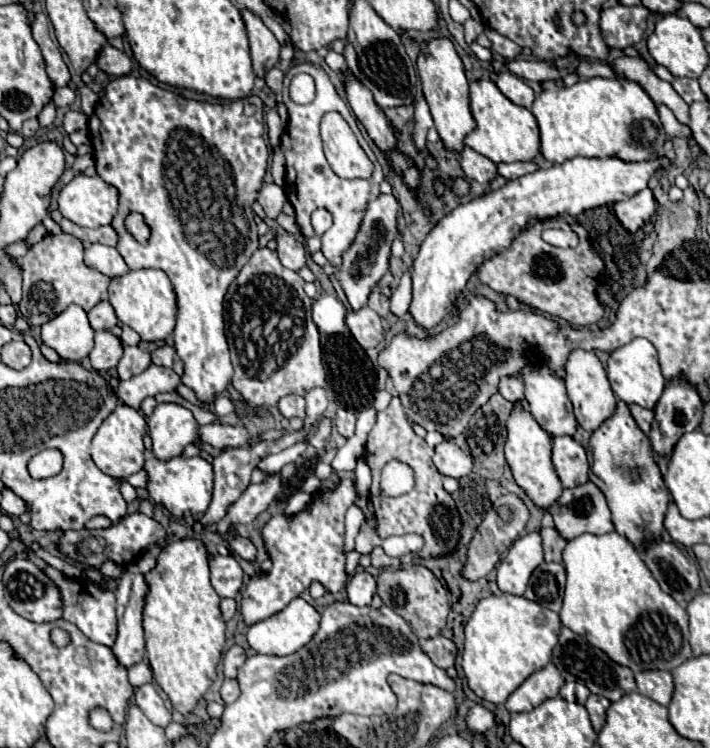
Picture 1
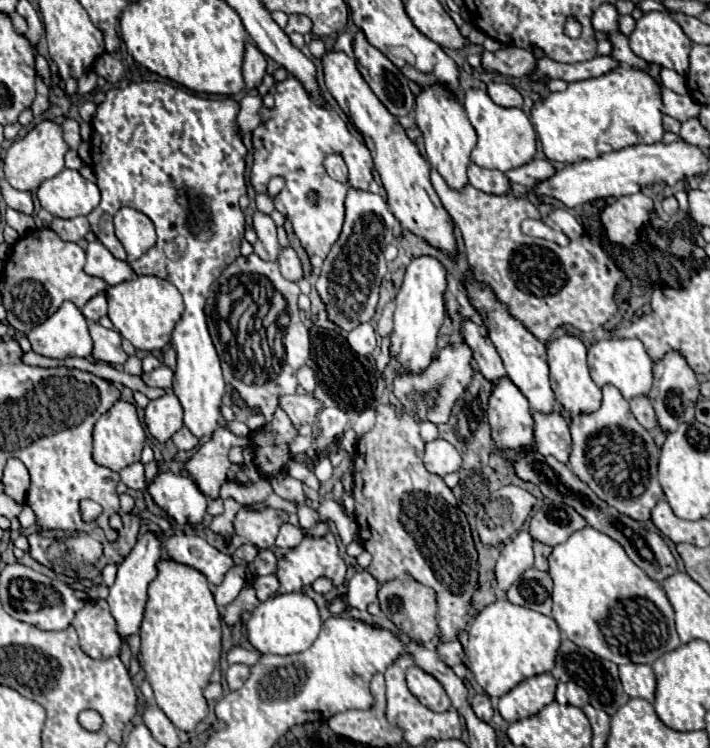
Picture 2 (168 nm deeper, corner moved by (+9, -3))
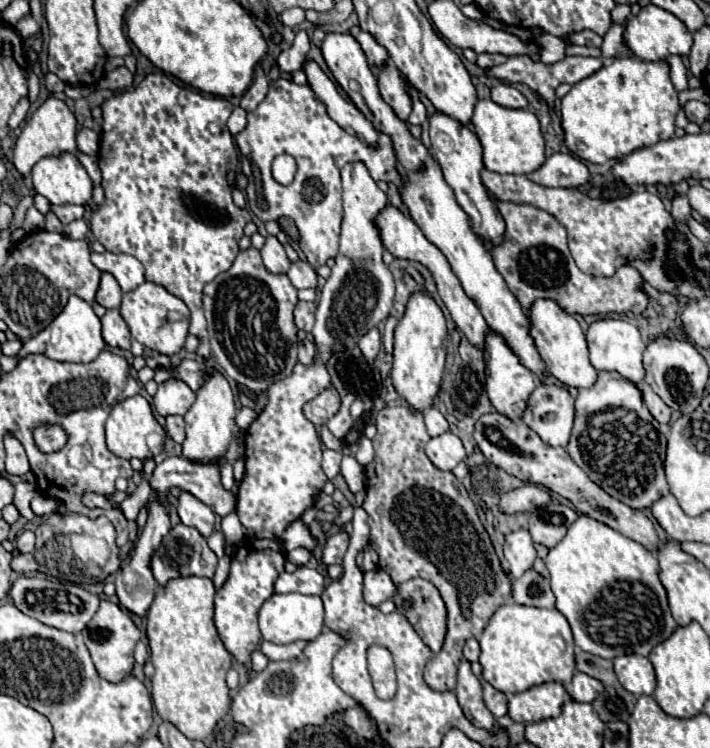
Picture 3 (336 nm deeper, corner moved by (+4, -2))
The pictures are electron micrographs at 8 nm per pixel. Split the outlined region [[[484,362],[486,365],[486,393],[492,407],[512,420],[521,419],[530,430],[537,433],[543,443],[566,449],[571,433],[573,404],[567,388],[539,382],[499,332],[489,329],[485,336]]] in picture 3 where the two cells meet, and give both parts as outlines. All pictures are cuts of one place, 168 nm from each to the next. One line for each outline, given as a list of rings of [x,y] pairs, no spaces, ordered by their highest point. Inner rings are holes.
[[[491,329],[487,331],[483,351],[486,365],[486,393],[492,407],[509,419],[520,419],[526,408],[526,399],[529,399],[529,395],[534,392],[539,380],[531,370],[521,364],[519,356],[513,352],[499,332]]]
[[[539,382],[529,399],[526,399],[526,408],[520,419],[539,435],[543,443],[566,449],[573,424],[569,390]]]

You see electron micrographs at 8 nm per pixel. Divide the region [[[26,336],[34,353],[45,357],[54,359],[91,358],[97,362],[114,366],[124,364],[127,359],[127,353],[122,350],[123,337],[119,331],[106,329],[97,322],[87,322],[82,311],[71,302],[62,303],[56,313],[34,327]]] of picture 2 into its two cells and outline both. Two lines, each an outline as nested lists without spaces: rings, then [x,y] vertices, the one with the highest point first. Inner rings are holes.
[[[65,302],[26,336],[38,355],[54,359],[91,358],[93,342],[88,324],[74,303]]]
[[[89,322],[88,329],[93,342],[92,360],[114,366],[124,364],[127,353],[122,350],[123,337],[118,330],[106,329],[97,322]]]

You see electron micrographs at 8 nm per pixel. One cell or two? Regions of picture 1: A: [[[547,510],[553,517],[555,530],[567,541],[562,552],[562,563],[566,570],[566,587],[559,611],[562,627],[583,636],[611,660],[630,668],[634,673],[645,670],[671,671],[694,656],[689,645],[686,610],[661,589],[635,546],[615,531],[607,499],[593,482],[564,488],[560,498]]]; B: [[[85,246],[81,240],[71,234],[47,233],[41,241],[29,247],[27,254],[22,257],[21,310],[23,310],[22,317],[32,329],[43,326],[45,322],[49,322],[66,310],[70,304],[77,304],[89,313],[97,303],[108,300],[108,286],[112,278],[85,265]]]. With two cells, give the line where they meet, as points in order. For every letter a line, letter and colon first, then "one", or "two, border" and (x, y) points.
A: two, border (614, 531), (599, 534), (580, 533), (567, 541)
B: one

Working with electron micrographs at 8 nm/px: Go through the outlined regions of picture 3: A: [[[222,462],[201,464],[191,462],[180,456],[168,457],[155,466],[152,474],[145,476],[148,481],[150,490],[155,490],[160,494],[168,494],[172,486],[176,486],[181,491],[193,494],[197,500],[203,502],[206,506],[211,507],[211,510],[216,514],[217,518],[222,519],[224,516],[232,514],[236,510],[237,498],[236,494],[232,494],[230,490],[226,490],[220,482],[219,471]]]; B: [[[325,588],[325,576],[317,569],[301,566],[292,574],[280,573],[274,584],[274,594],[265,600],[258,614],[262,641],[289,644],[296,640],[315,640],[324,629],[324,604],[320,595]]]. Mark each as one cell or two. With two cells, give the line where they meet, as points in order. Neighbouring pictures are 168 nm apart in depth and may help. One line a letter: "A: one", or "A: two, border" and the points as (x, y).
A: one
B: two, border (274, 593), (296, 591), (319, 596)

